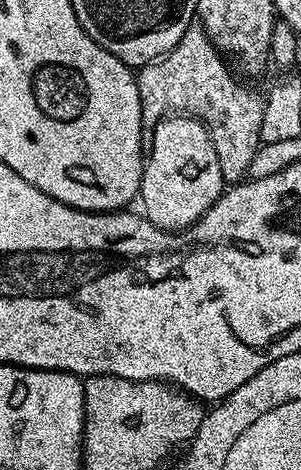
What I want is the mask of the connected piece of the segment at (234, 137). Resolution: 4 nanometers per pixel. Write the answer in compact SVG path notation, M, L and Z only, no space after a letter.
M191 26L179 38L173 49L161 59L146 64L136 73L141 123L157 124L166 114L188 114L201 121L209 132L219 154L219 170L223 170L226 185L240 184L249 176L251 158L261 147L260 126L263 123L265 101L248 92L225 65L226 57L210 40L204 28Z

